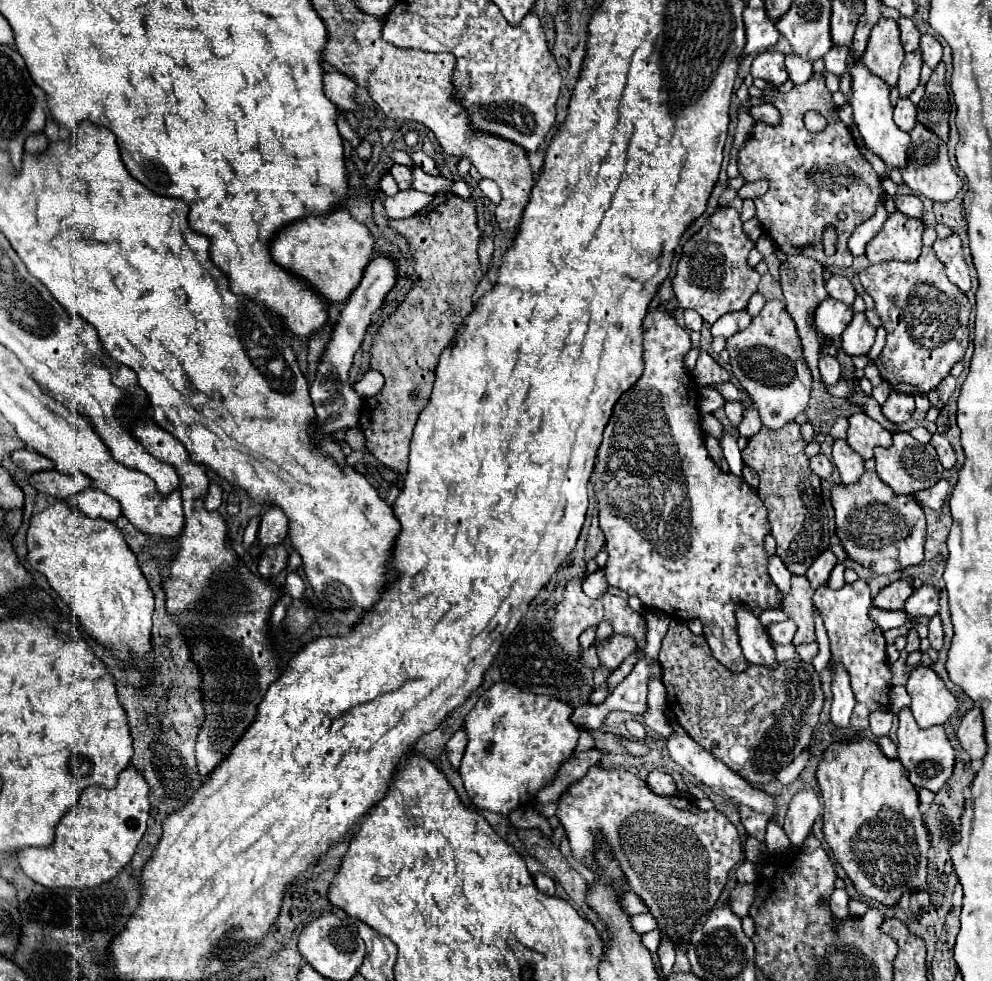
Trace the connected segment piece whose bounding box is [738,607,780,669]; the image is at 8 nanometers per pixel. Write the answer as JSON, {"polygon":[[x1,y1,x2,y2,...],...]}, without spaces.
{"polygon":[[740,607,738,611,738,635,740,635,740,645,748,663,756,663,768,669,776,669,780,665,776,661,770,635,754,617,754,613,748,611,746,607]]}

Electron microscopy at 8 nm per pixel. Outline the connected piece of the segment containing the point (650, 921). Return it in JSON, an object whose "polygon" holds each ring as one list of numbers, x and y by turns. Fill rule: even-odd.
{"polygon":[[650,913,634,915,634,917,630,917,630,923,638,933,648,933,648,931,652,931,656,927,656,921,654,921,654,917,650,917]]}

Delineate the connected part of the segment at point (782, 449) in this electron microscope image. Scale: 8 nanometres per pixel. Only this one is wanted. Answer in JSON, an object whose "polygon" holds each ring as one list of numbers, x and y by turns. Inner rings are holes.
{"polygon":[[792,421,778,431,762,427,752,439,748,439,746,449,742,451,744,463,758,471,760,477,758,497,768,509,772,535,778,545,776,553,794,575,804,575,812,561,830,547,828,515,822,505,820,477,816,477,816,473,808,465,808,457,804,453,806,445,808,443,800,435,800,425],[776,489,780,493,784,517,778,515]]}

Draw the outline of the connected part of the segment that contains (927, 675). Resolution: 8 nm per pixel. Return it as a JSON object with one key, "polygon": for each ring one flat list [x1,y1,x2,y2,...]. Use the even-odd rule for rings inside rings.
{"polygon":[[914,667,906,689,912,699,910,711,922,729,944,725,958,707,956,697,946,689,944,681,934,673,932,667]]}

